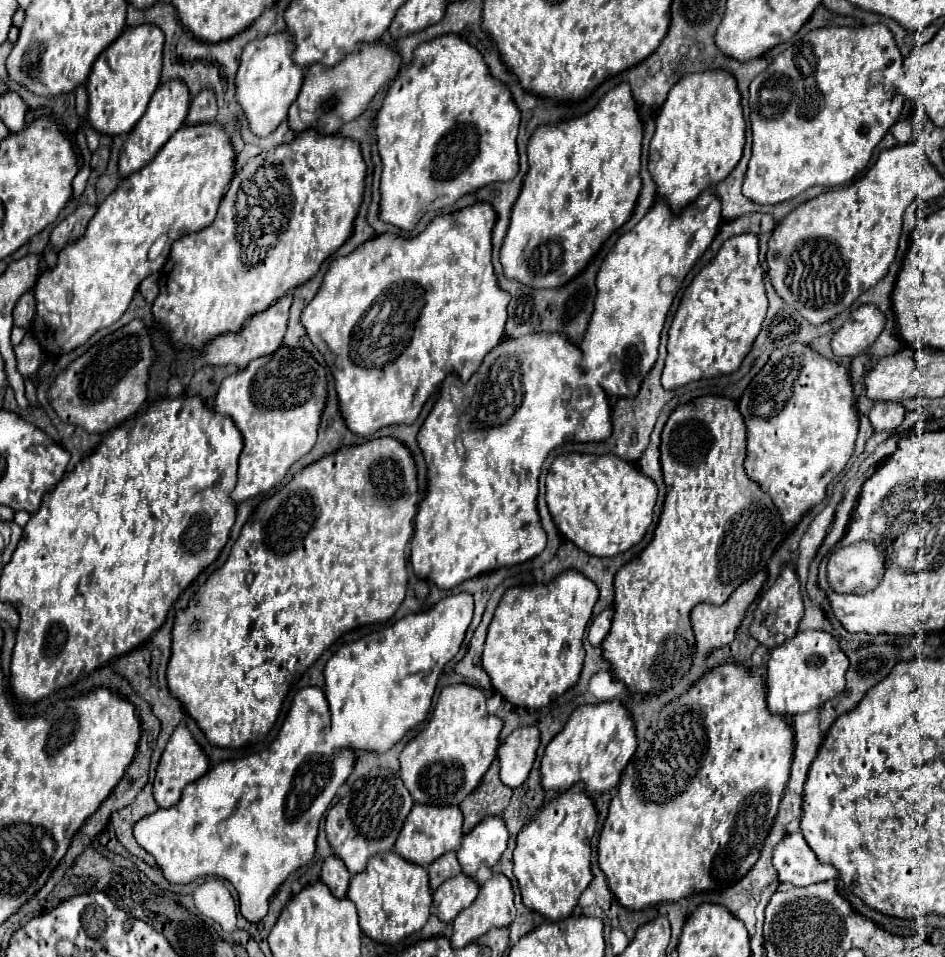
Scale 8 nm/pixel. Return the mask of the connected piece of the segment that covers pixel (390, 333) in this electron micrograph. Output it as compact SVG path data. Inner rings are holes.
M480 201L480 203L474 203L474 205L464 207L460 211L446 213L446 215L438 215L414 239L396 239L396 235L392 235L392 233L376 235L374 239L362 243L350 255L338 257L336 261L330 263L328 273L324 275L324 281L322 281L320 291L316 293L316 297L302 311L302 325L306 327L308 337L312 339L312 343L318 349L320 349L318 335L322 337L322 341L328 347L326 363L328 363L332 375L334 375L336 393L338 393L338 399L340 399L340 409L342 409L342 415L346 419L346 425L348 425L348 429L352 433L362 435L362 437L368 437L368 435L376 433L378 429L382 429L386 425L414 423L416 417L420 415L422 405L432 395L432 391L442 385L442 381L446 379L446 375L458 373L460 379L466 383L470 379L470 375L480 367L484 355L502 341L502 337L504 337L504 325L506 325L506 307L508 307L510 295L498 287L498 281L496 281L496 275L494 275L494 269L492 269L492 263L490 263L490 253L492 253L490 235L492 235L494 223L496 223L496 211L492 209L490 203Z

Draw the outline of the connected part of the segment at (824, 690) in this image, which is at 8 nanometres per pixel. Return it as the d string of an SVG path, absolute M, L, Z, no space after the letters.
M798 631L782 645L770 651L768 659L768 709L776 715L800 715L810 709L822 707L824 701L842 693L844 675L850 667L848 657L842 653L838 639L826 631Z

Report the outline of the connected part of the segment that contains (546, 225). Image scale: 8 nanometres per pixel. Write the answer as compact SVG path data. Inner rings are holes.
M626 81L610 89L598 105L582 117L560 123L538 125L528 141L528 175L524 179L520 197L510 215L510 227L500 249L500 263L504 273L534 289L550 289L568 283L578 275L588 259L602 247L602 243L620 229L632 215L638 201L640 179L640 151L642 151L642 121L632 99L632 89Z

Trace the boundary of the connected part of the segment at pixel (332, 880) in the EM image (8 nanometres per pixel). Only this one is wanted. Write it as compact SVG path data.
M330 855L322 865L322 881L330 887L332 895L342 899L350 885L350 873L344 865L344 861L336 855Z

